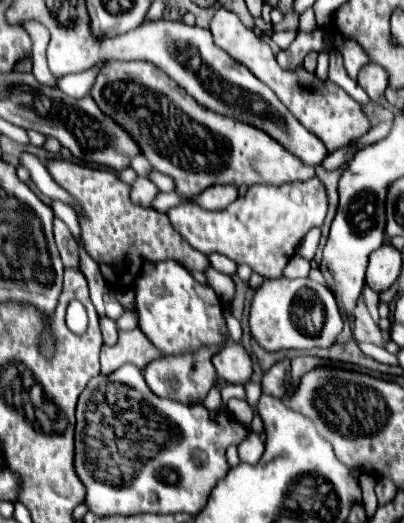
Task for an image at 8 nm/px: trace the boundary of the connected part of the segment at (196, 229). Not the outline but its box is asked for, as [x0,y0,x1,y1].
[166,178,326,278]

